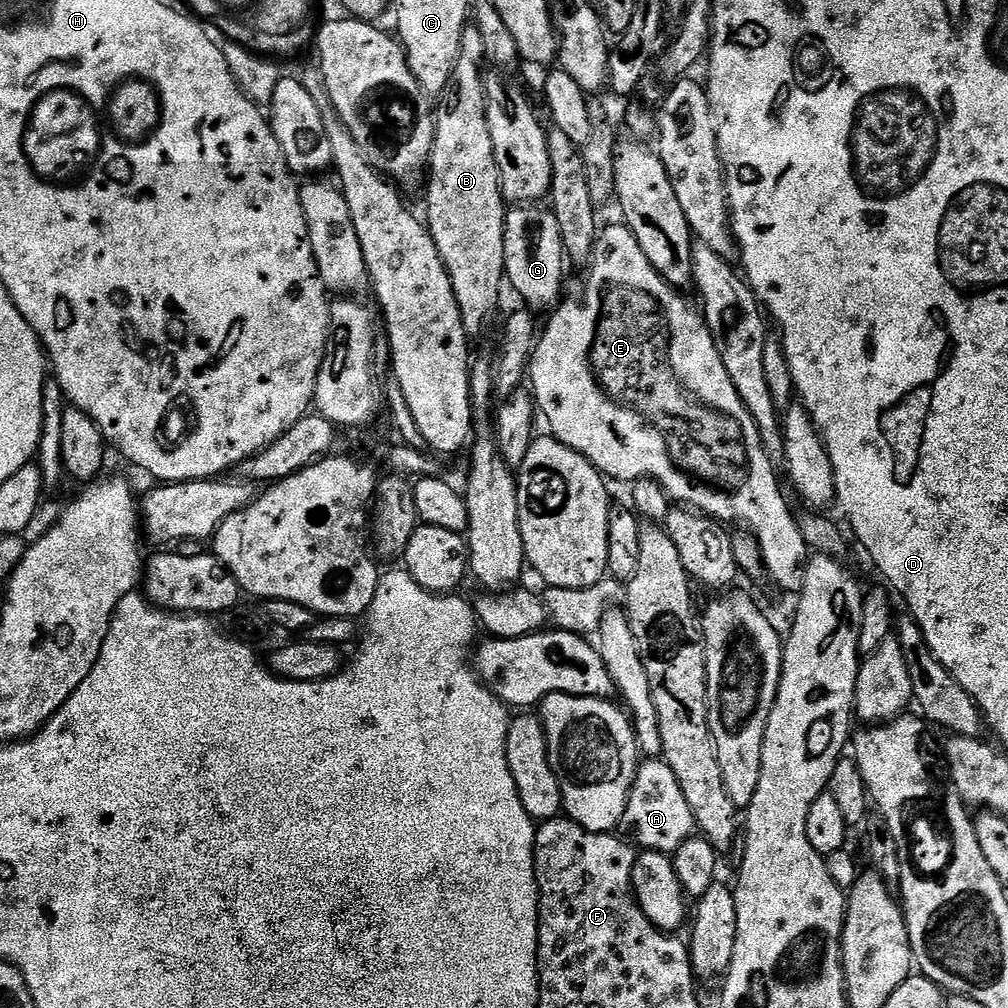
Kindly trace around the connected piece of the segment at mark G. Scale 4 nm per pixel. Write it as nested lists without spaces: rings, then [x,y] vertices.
[[[516,206],[504,217],[504,274],[507,283],[536,314],[555,309],[564,288],[564,243],[554,214],[544,206]]]

